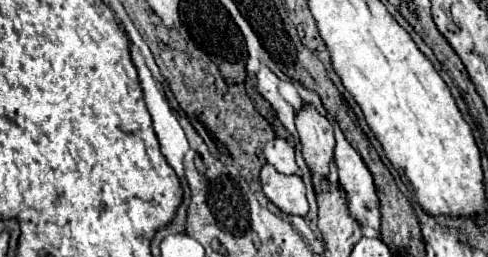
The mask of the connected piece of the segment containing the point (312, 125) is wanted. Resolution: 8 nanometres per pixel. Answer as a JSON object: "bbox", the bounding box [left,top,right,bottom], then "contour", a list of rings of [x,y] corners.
{"bbox":[296,105,336,179],"contour":[[[304,105],[304,109],[296,113],[296,127],[308,169],[316,179],[328,179],[336,147],[332,125],[312,105]]]}

